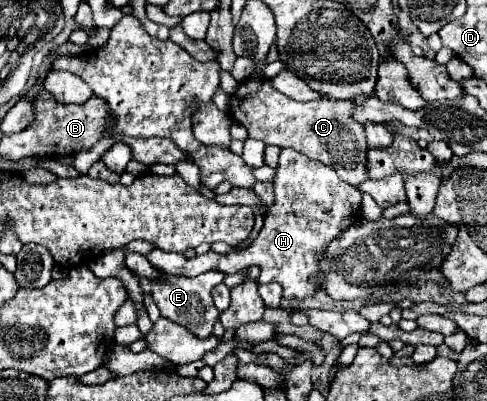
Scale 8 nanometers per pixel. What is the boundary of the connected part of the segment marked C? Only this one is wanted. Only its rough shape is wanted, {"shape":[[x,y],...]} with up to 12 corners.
{"shape":[[270,81],[232,95],[250,139],[366,175],[364,127],[352,101],[298,103]]}

